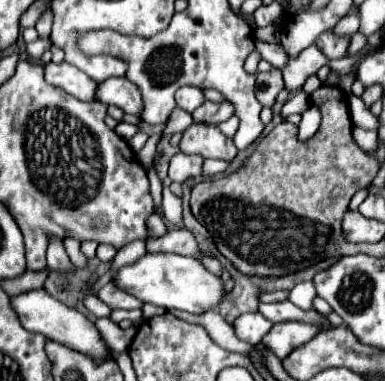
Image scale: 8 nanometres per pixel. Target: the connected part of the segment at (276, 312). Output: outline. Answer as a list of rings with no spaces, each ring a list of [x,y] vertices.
[[[290,300],[260,304],[260,306],[261,314],[273,324],[282,322],[282,320],[304,320],[304,322],[318,322],[318,324],[330,328],[330,322],[326,320],[326,316],[322,316],[316,310],[300,310]]]

